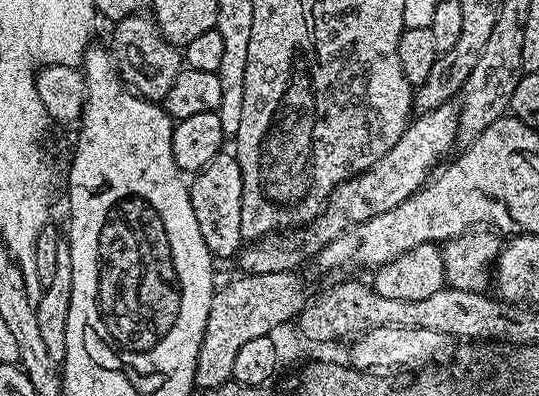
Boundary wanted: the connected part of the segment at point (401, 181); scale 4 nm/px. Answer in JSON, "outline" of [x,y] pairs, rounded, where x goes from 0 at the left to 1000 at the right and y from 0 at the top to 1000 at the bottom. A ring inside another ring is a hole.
{"outline":[[[839,258],[764,301],[729,379],[716,384],[686,429],[623,465],[620,485],[607,503],[607,523],[568,578],[570,616],[562,606],[523,606],[518,591],[486,611],[460,614],[440,646],[449,684],[475,697],[553,679],[553,667],[568,652],[570,636],[577,652],[590,649],[603,619],[659,566],[677,561],[699,540],[714,540],[714,530],[729,530],[729,520],[744,520],[744,510],[751,510],[792,462],[801,437],[816,422],[814,404],[831,402],[829,381],[852,354],[852,278],[853,265]]]}

